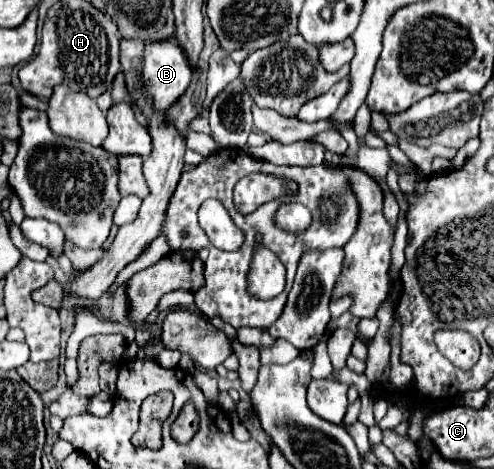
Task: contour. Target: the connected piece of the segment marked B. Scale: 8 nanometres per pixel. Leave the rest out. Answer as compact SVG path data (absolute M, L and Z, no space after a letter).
M169 37L163 41L151 41L145 45L145 59L143 59L143 93L151 93L155 101L155 109L167 111L179 97L181 93L189 87L191 81L191 65L187 61L187 55L179 47L177 37Z

